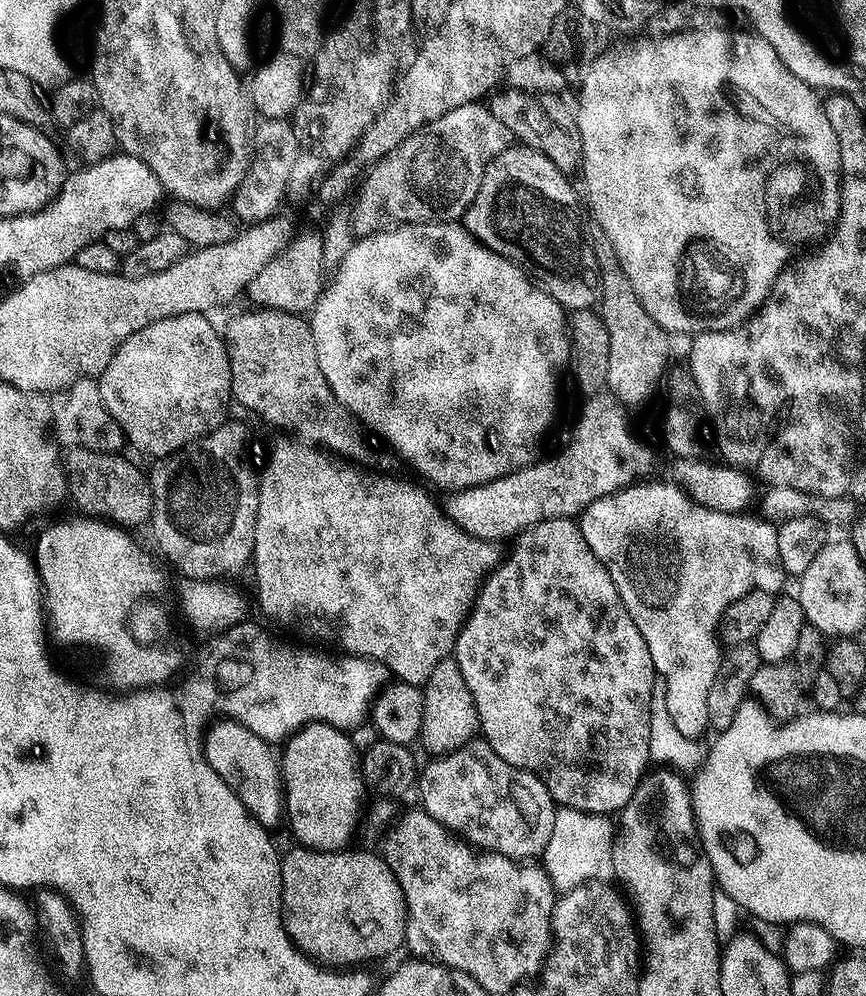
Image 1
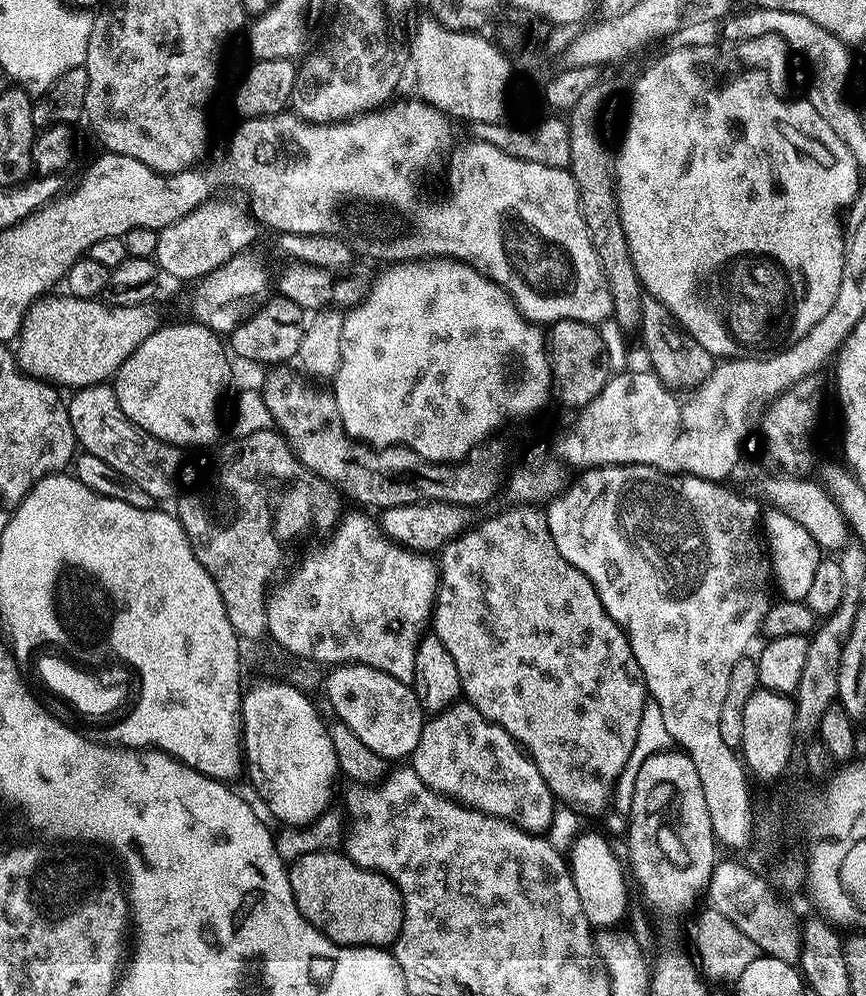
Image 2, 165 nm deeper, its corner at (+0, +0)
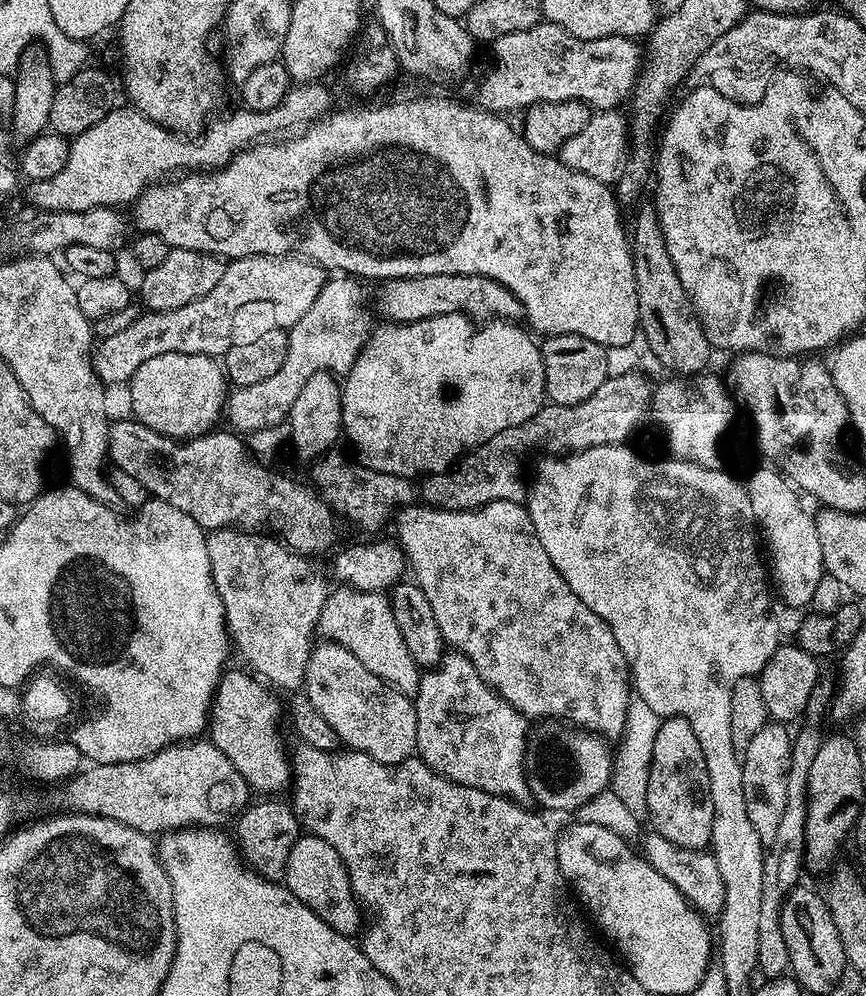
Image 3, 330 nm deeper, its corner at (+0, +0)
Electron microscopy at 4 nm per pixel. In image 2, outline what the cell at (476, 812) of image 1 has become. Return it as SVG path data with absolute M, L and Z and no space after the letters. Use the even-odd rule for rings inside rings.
M457 702L445 712L425 719L422 738L418 738L418 746L410 757L410 767L425 786L439 796L508 820L523 832L544 834L548 831L554 797L542 774L516 740L478 714L472 704Z

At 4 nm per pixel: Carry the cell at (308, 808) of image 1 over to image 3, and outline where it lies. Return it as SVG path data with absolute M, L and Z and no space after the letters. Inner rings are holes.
M243 667L225 671L221 675L216 692L212 696L212 711L206 729L212 744L234 762L234 770L242 774L242 778L249 786L249 789L256 794L280 794L280 791L287 789L290 784L290 756L284 753L284 744L280 741L280 720L282 716L282 704L276 701L276 696L260 680L255 680L251 671Z

